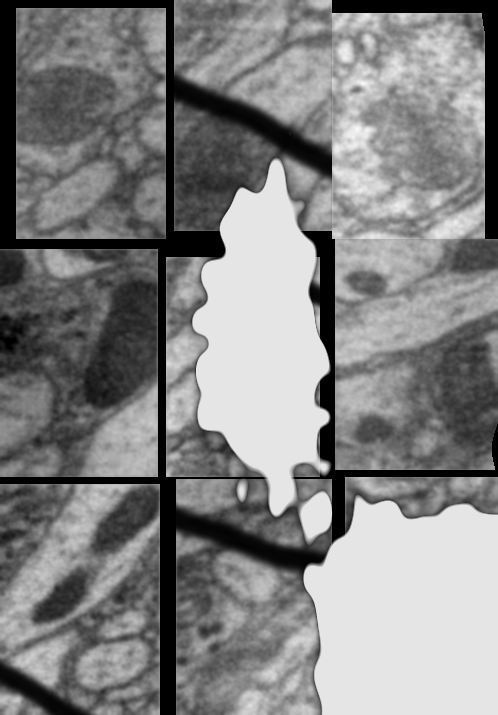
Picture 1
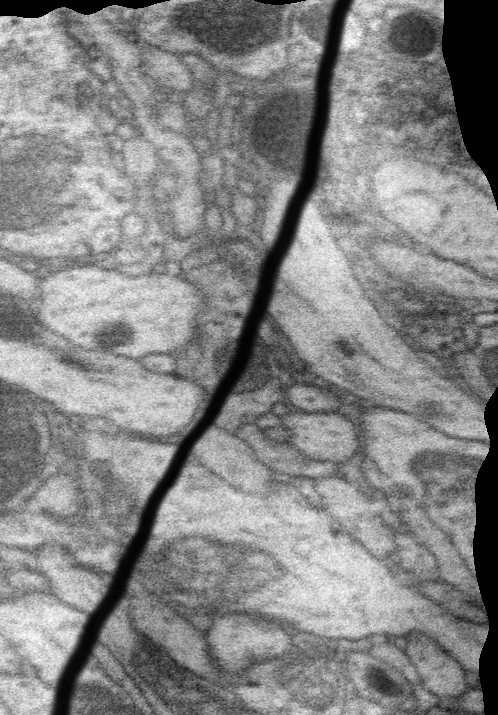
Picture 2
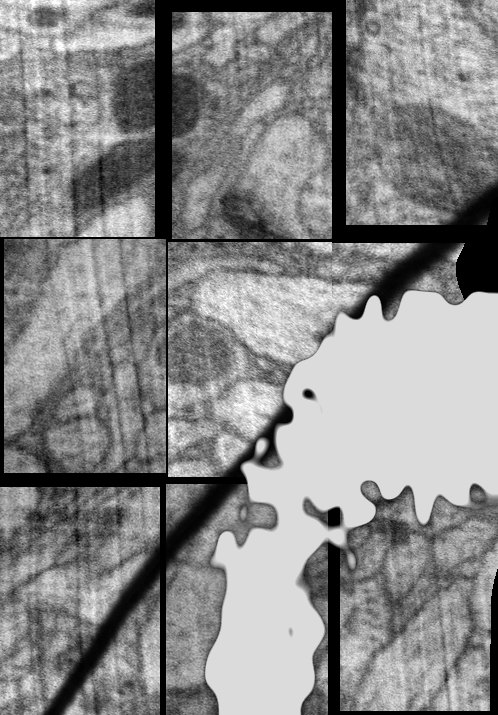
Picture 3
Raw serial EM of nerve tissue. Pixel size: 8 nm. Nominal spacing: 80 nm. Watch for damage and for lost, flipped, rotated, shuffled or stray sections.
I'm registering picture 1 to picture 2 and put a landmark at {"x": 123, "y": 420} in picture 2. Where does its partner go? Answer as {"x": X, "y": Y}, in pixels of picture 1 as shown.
{"x": 359, "y": 362}

